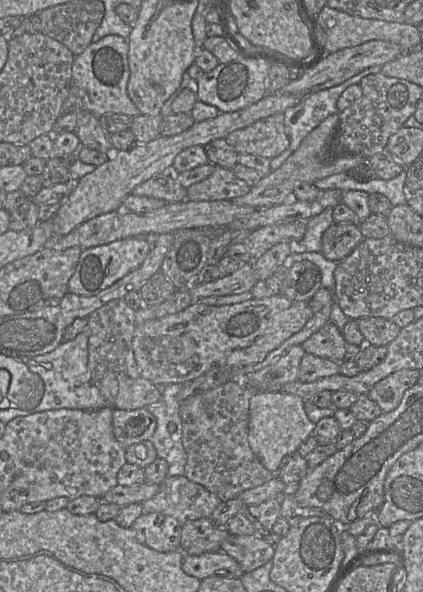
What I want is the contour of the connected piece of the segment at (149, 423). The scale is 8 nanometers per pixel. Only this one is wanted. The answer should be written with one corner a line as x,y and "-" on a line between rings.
146,408
113,410
113,434
117,442
125,449
138,442
149,440
156,426
156,418

